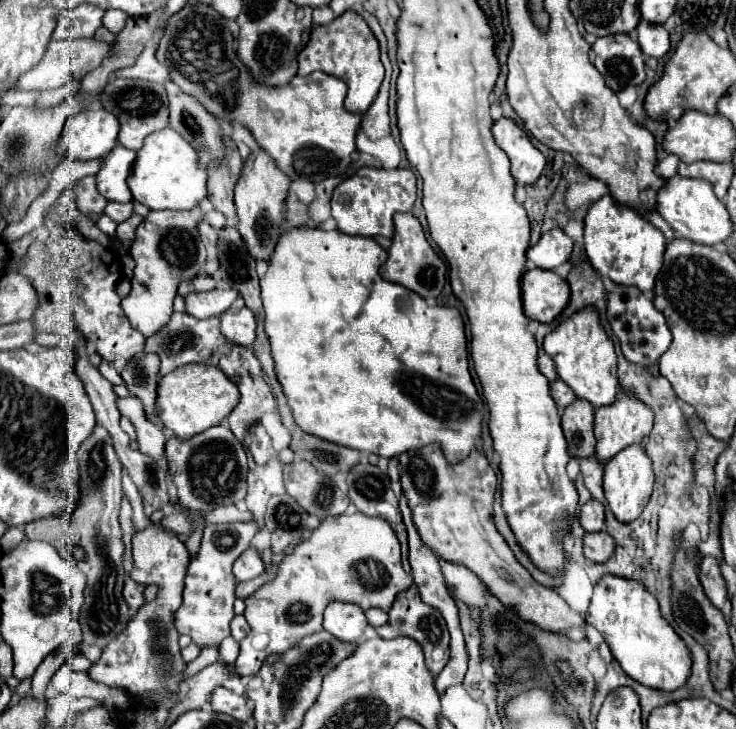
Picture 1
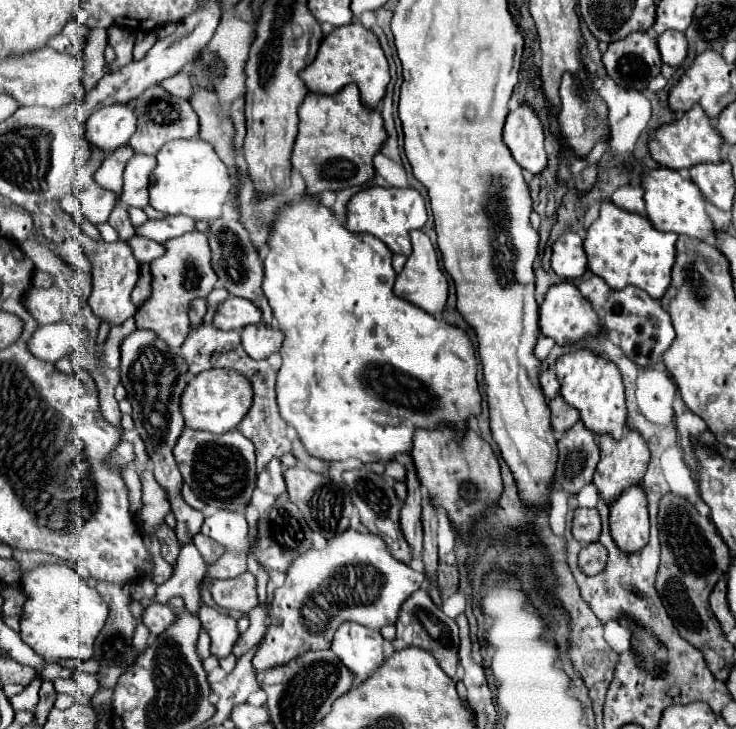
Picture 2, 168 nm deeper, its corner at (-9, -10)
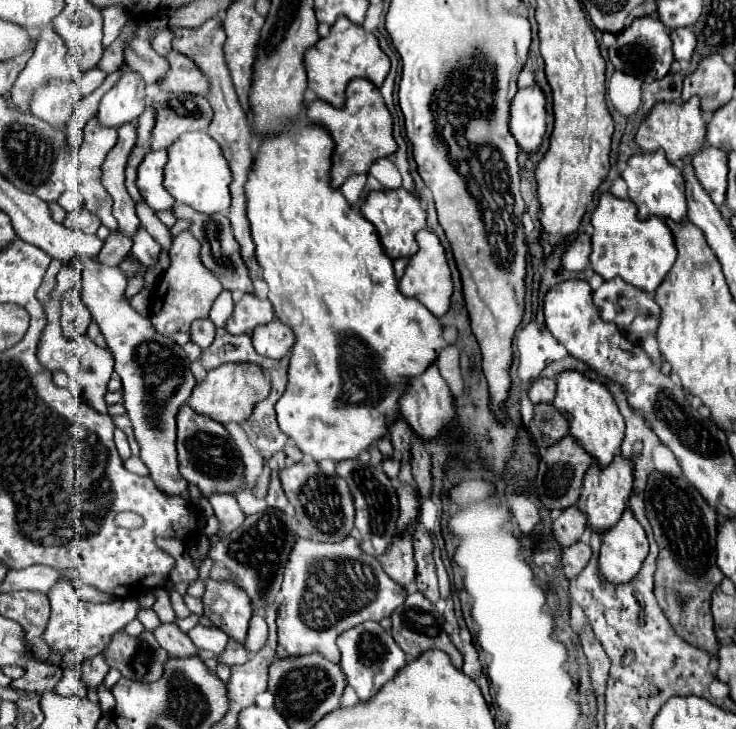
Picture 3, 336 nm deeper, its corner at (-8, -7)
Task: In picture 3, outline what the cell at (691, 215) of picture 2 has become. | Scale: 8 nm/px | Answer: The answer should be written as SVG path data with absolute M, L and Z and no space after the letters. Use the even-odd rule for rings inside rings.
M642 152L628 160L622 178L628 184L630 200L638 206L638 218L648 220L652 216L658 218L672 218L678 224L688 224L688 204L686 204L686 184L682 170L672 166L664 152Z

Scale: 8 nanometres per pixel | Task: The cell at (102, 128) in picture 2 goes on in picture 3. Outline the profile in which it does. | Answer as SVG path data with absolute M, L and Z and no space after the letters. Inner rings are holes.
M128 70L120 82L110 88L98 110L98 120L104 126L120 128L122 124L134 122L146 110L146 84L142 78Z

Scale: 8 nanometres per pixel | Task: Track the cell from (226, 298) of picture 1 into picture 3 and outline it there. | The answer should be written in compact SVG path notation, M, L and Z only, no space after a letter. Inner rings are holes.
M244 294L236 306L232 316L226 320L226 330L230 334L248 334L260 324L268 324L274 320L274 310L268 300L260 300L254 294Z

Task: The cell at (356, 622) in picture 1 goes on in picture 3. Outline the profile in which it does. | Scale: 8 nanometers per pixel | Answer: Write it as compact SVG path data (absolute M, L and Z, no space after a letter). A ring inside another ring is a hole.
M378 622L358 624L348 632L342 632L336 642L342 652L340 666L346 674L348 684L356 690L360 700L368 700L370 696L374 696L406 664L404 652L398 648L394 638Z

